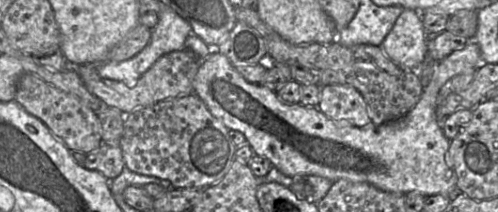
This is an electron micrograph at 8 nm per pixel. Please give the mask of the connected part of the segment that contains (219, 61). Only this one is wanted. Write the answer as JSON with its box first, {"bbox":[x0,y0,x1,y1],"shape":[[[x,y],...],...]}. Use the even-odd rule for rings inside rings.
{"bbox":[193,40,481,196],"shape":[[[470,40],[462,49],[453,51],[440,62],[430,66],[428,82],[424,85],[420,99],[406,115],[381,124],[370,122],[362,127],[354,126],[345,120],[333,120],[316,106],[281,100],[275,91],[246,81],[227,56],[220,52],[212,53],[201,61],[193,82],[193,94],[196,94],[228,129],[242,132],[256,155],[268,158],[273,166],[292,178],[316,175],[333,182],[340,179],[367,182],[392,193],[418,191],[425,196],[454,195],[457,192],[457,176],[448,153],[450,140],[444,135],[442,120],[437,114],[438,94],[441,90],[444,92],[455,75],[465,70],[477,69],[481,63],[480,47],[474,40]]]}

